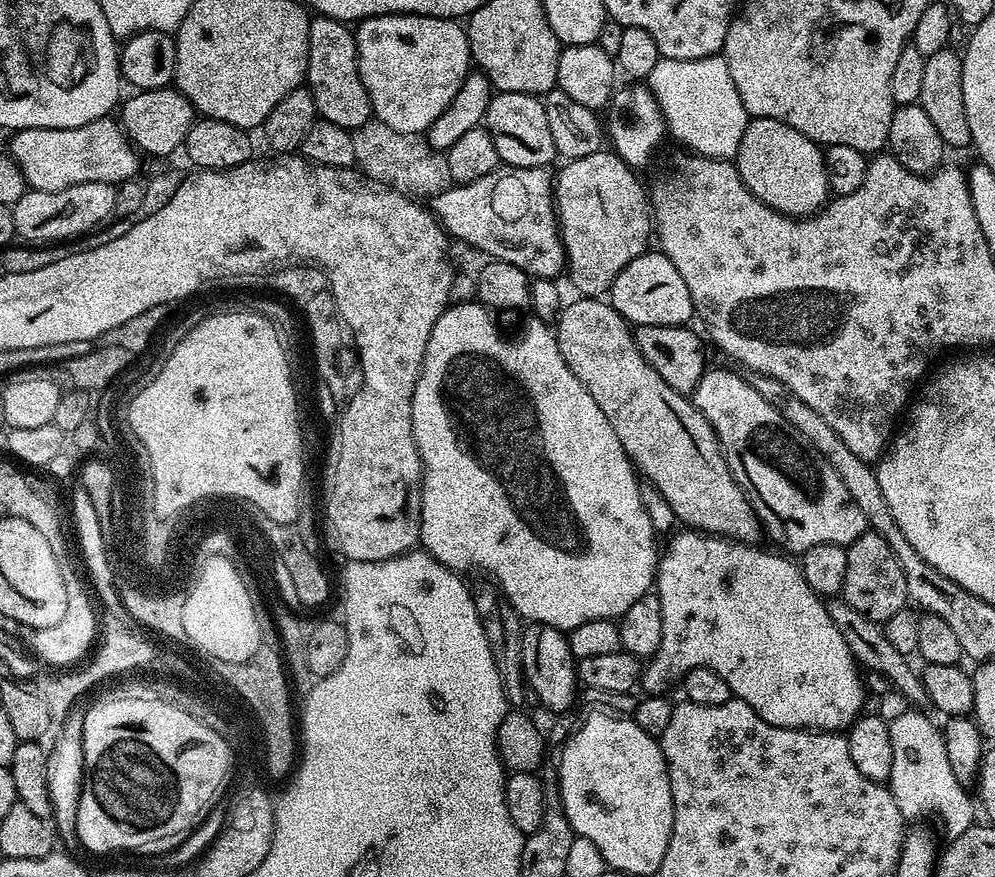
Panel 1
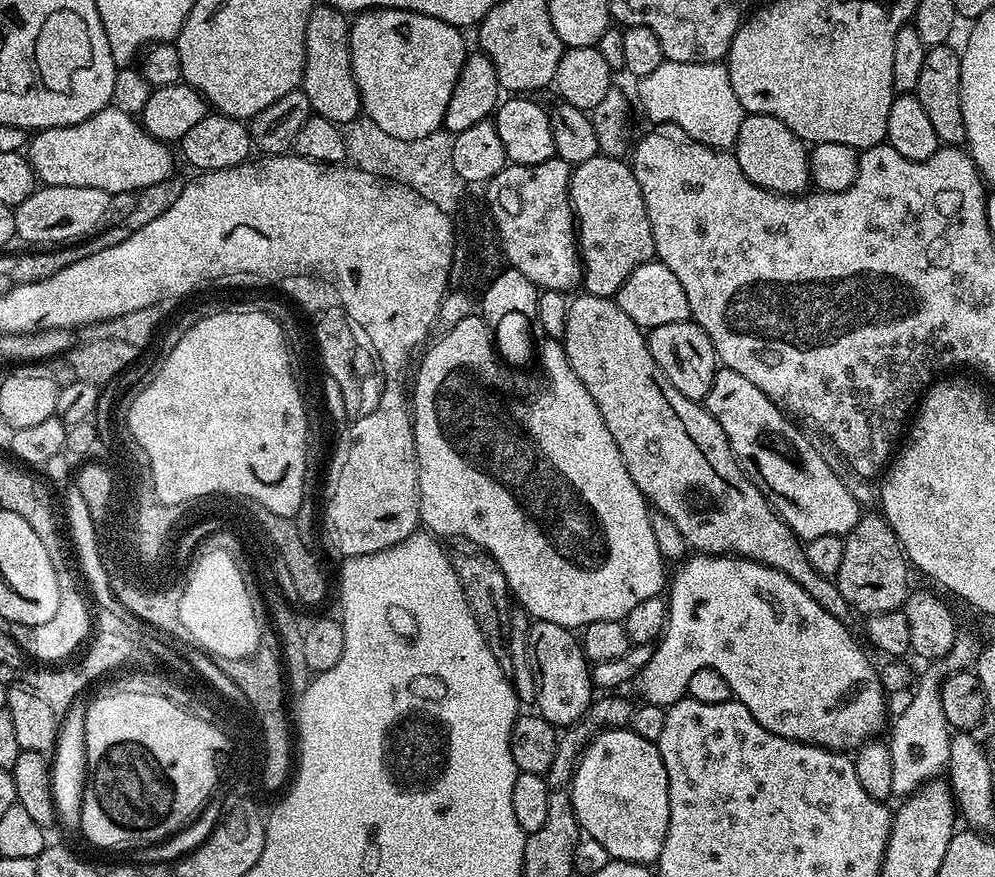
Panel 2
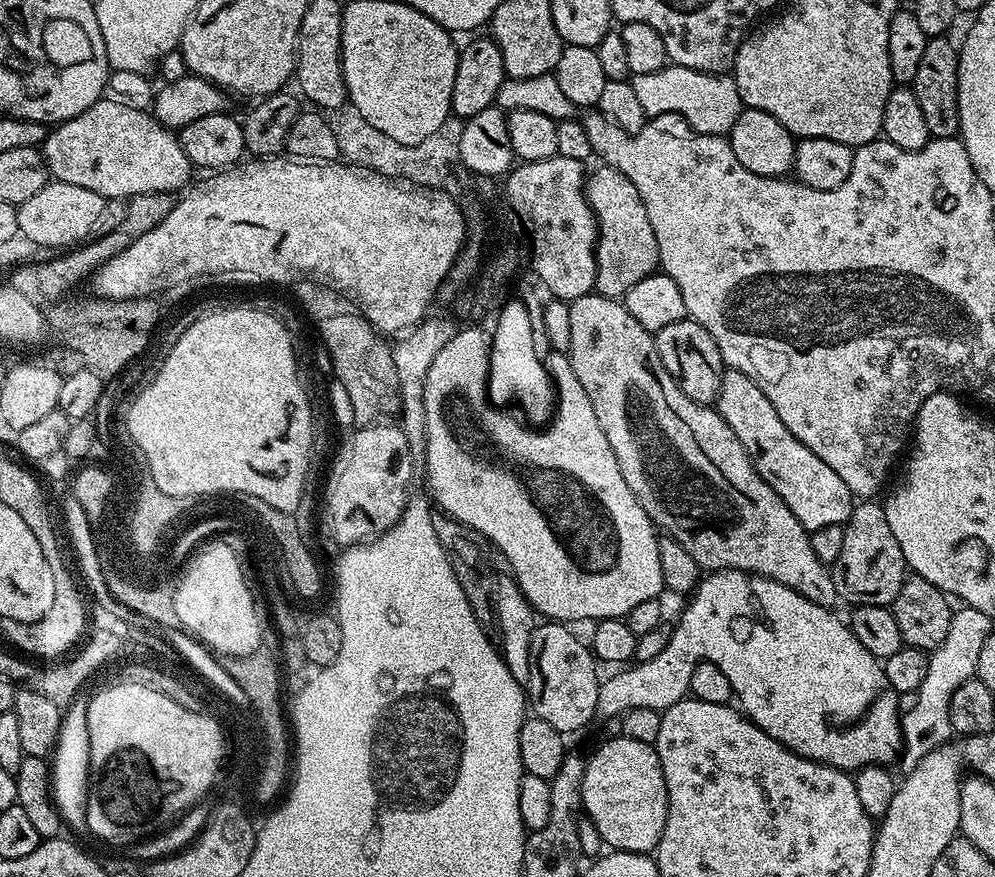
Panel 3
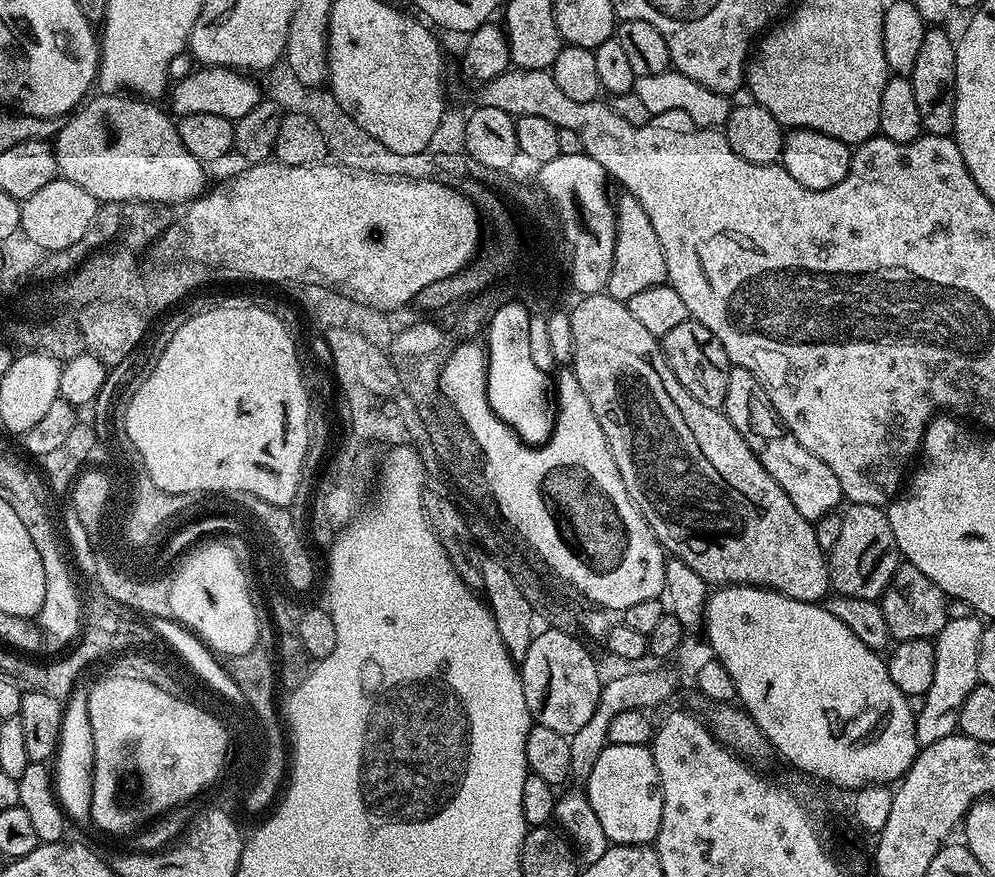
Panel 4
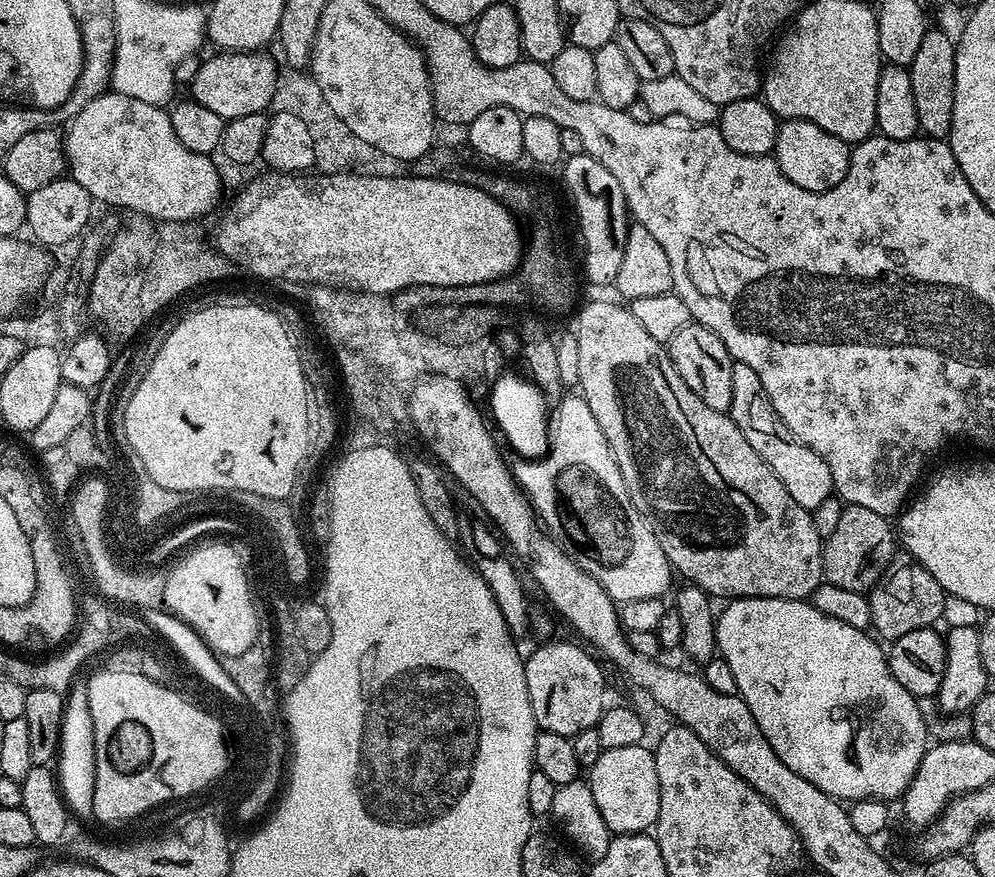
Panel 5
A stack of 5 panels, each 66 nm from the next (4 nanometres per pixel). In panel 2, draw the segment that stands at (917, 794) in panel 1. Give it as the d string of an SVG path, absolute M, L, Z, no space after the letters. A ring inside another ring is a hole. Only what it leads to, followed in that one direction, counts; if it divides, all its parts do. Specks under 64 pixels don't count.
M957 635L950 654L946 654L940 666L928 666L924 677L917 679L912 692L910 707L903 714L894 718L896 724L892 728L892 737L886 740L890 750L890 758L894 767L890 770L894 774L894 793L897 797L907 798L916 789L927 784L929 780L937 779L948 767L950 742L952 732L946 722L946 714L942 714L942 698L940 697L940 683L944 681L946 673L967 669L976 659L978 643L972 636Z

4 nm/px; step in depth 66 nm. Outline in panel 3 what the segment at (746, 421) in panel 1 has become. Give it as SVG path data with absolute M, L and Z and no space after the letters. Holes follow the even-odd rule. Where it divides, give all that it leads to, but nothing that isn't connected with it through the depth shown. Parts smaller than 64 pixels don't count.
M733 368L725 371L714 407L726 426L734 430L738 442L742 442L746 454L752 459L754 470L758 470L770 490L774 490L774 494L778 494L778 498L790 506L794 518L798 518L798 522L802 522L809 533L822 526L848 523L854 497L846 482L842 482L842 478L838 478L838 474L834 474L834 470L830 470L830 466L826 466L826 462L822 462L814 450L798 442L798 438L794 438L794 434L782 426L782 418L778 418L774 406L770 406L770 398L766 398L756 383L746 378L746 374Z

